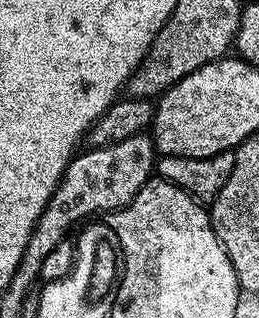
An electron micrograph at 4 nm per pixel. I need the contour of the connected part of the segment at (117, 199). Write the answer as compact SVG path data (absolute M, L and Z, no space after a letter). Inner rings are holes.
M145 133L123 139L114 145L89 147L86 150L86 153L78 152L70 161L43 215L39 215L31 237L27 239L23 259L19 259L18 274L39 272L45 260L56 251L57 244L68 235L72 225L80 226L86 219L116 213L118 209L125 208L154 176L155 146L152 136Z

